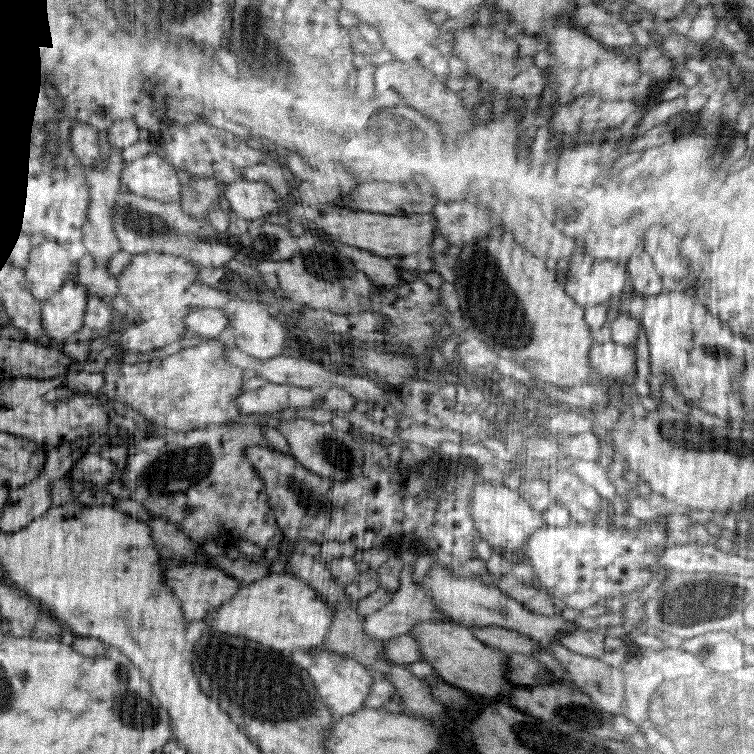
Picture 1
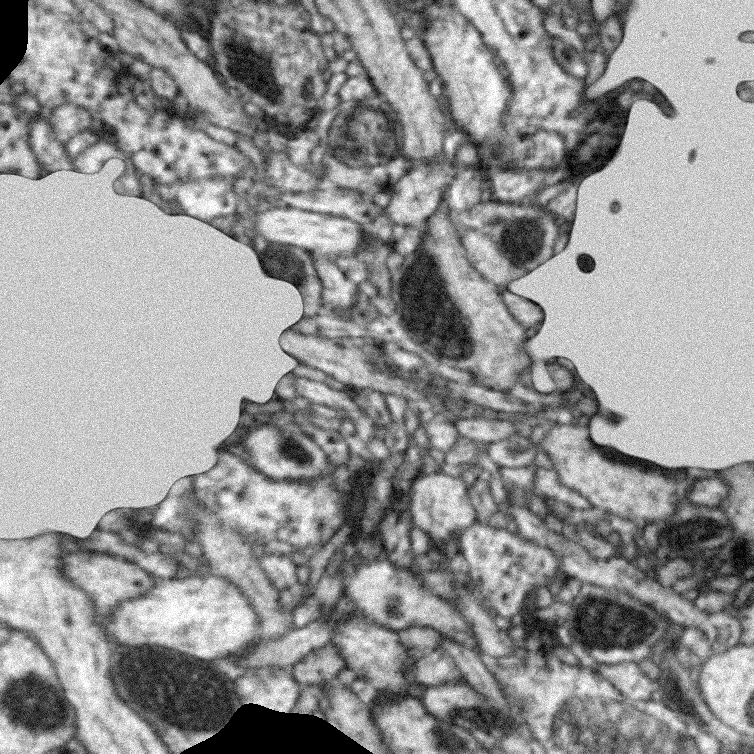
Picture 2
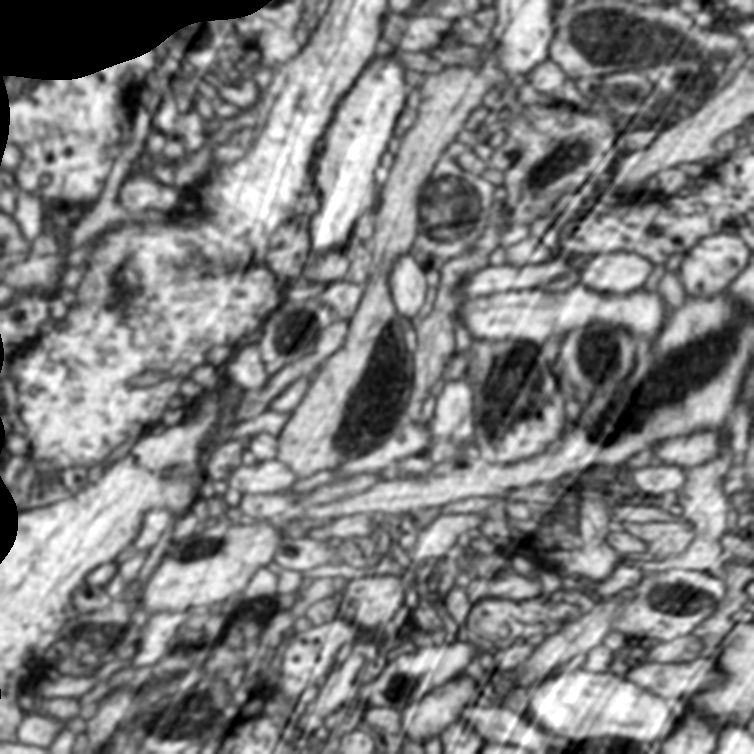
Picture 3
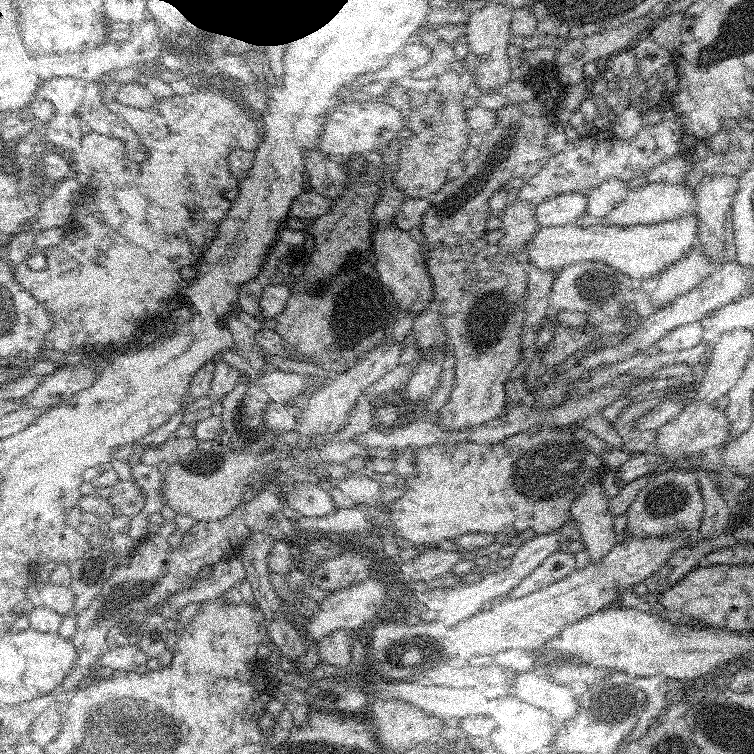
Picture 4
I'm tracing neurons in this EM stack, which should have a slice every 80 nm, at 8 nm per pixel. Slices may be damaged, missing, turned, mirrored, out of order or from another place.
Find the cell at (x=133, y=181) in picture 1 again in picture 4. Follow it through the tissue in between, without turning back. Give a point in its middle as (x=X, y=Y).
(x=653, y=203)

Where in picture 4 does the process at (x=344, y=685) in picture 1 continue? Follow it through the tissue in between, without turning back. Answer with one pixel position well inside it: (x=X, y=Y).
(x=517, y=728)

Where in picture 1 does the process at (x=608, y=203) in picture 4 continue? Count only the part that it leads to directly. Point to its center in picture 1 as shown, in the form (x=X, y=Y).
(x=249, y=199)

